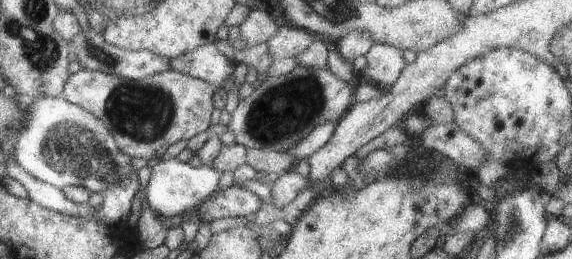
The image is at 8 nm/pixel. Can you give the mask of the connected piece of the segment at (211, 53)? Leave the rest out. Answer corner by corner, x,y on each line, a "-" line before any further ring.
214,44
196,47
193,51
171,60
171,69
202,79
214,88
223,88
233,76
235,66

